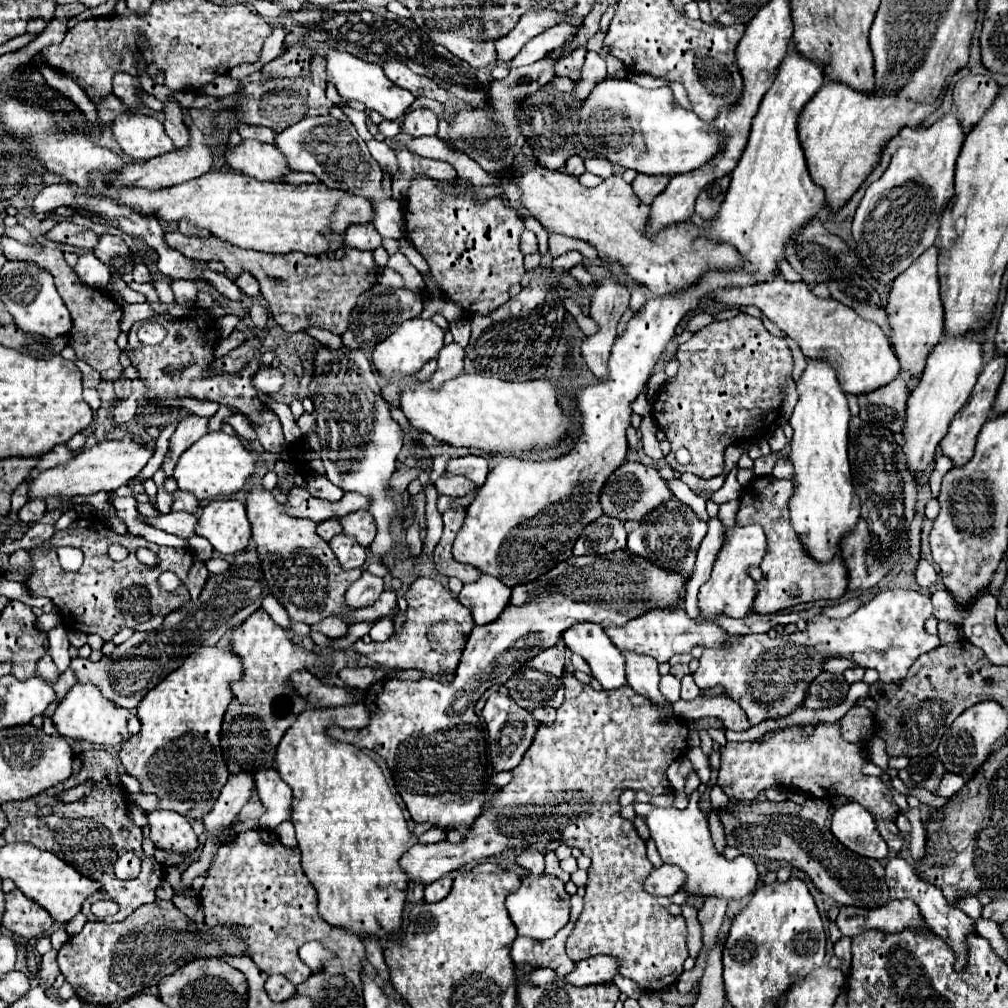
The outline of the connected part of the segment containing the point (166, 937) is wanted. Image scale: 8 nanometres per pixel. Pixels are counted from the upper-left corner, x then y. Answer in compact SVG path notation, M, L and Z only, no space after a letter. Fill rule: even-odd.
M154 901L152 905L138 907L132 915L128 915L120 923L88 921L78 935L70 937L70 941L62 945L62 949L58 951L58 965L66 981L74 987L76 995L84 1003L108 1007L110 1003L124 1001L140 993L144 987L158 985L162 977L172 975L178 967L182 967L184 963L190 963L196 957L206 957L206 959L222 957L222 953L244 955L244 943L238 939L236 929L220 929L220 927L210 929L206 925L196 925L186 915L182 915L172 901Z

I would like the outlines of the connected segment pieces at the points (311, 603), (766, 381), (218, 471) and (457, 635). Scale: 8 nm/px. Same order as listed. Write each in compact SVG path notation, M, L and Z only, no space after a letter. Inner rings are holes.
M262 485L250 491L246 501L246 513L252 527L252 539L262 561L262 571L272 595L284 605L292 621L302 621L314 625L330 615L342 615L348 621L372 621L390 615L396 607L396 595L384 591L380 599L368 607L352 611L344 605L346 589L360 577L360 569L342 571L336 555L330 551L330 545L316 535L314 521L308 519L290 519L282 515L282 507L270 491L264 491Z
M740 313L694 333L690 341L678 347L678 361L680 369L674 379L660 387L652 415L672 445L666 457L668 465L678 473L712 479L724 473L724 449L728 445L766 437L780 419L782 391L794 369L792 351L784 339L770 335L760 319ZM718 363L726 367L724 377L714 375ZM680 448L689 451L690 465L680 465L674 459Z
M222 431L206 433L188 451L182 453L174 469L174 479L182 491L194 493L200 501L214 501L218 497L228 497L244 489L250 475L254 475L258 455L248 451L236 435L226 435Z
M418 577L406 591L408 621L398 635L384 643L356 641L356 651L384 669L420 669L426 673L454 673L468 635L474 629L470 611L458 603L448 589L430 577Z

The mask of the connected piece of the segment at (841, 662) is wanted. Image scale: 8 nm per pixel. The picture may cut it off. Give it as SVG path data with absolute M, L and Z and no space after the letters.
M830 659L830 663L822 665L822 669L828 673L844 673L850 667L854 667L854 663L850 663L848 659Z

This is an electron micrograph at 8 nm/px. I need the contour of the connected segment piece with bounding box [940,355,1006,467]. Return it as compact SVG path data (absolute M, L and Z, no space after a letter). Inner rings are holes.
M996 355L992 359L992 363L988 363L984 367L984 371L980 373L978 377L978 383L968 399L968 403L958 411L958 415L954 417L950 429L948 429L948 435L940 441L940 449L942 449L942 455L946 455L954 467L960 467L960 465L966 465L966 461L970 461L970 457L974 455L974 447L976 447L976 437L978 437L978 431L982 429L982 425L988 421L990 417L990 409L992 409L992 403L994 403L994 397L996 397L996 391L998 391L998 385L1004 377L1004 365L1006 365L1006 357L1002 355Z

